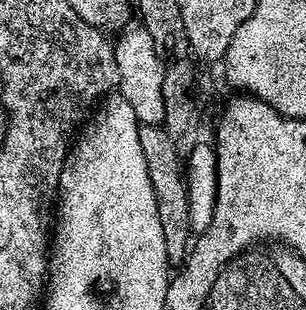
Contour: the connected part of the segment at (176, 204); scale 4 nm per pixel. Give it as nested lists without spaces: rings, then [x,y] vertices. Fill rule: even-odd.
[[[141,125],[138,143],[141,144],[142,159],[146,161],[146,175],[150,177],[150,187],[154,189],[154,203],[158,203],[158,223],[162,223],[162,239],[166,239],[168,263],[169,266],[179,267],[183,265],[190,248],[188,187],[182,161],[174,145],[170,143],[170,135],[166,135],[161,126]]]

